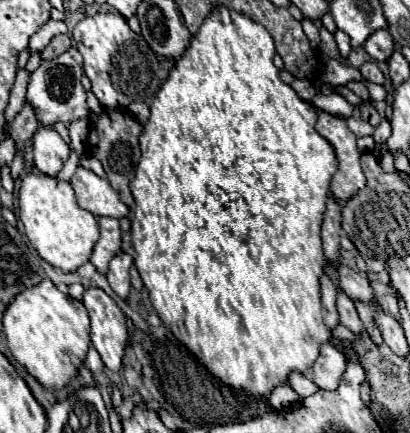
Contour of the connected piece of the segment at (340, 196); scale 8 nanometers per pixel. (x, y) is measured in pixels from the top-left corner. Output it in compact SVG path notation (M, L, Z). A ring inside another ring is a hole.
M318 112L316 132L324 136L338 158L338 172L332 178L330 190L336 202L346 204L356 192L360 192L366 186L364 172L360 168L360 150L356 148L356 136L348 130L346 120L336 118L326 112Z

